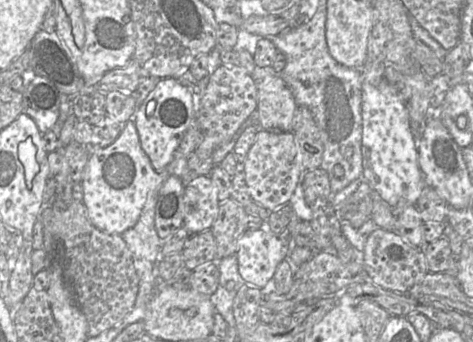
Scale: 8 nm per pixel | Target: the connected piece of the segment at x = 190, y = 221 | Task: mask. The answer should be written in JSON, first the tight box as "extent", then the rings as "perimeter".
{"extent":[183,177,220,234],"perimeter":[[[210,177],[193,179],[184,190],[183,226],[197,234],[211,230],[219,212],[220,200]]]}

